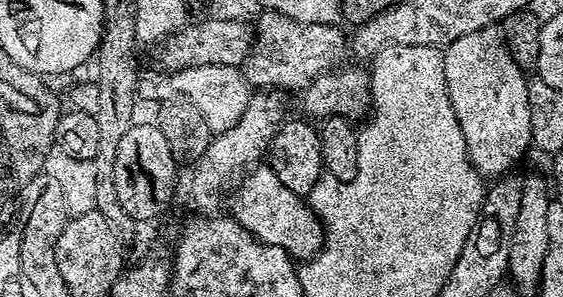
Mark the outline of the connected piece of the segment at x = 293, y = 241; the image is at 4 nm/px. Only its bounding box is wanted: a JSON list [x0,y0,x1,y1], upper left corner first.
[228,162,323,258]

